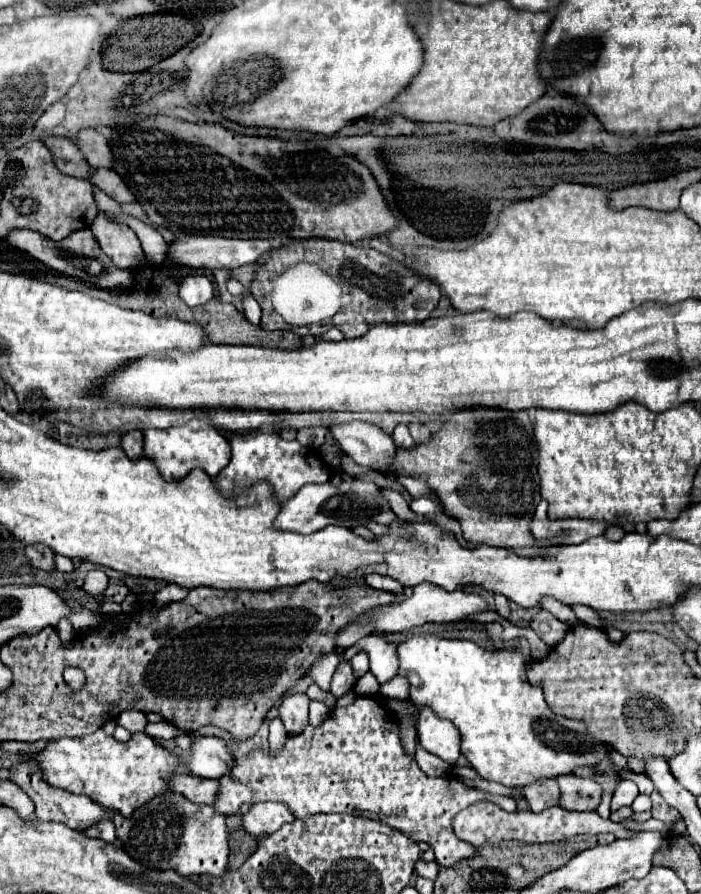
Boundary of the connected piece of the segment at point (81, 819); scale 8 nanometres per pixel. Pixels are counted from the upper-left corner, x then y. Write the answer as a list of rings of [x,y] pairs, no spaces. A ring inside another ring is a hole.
[[[24,761],[16,767],[12,767],[10,773],[12,773],[12,781],[16,781],[28,793],[28,797],[34,801],[36,817],[42,819],[42,821],[60,821],[60,823],[76,829],[76,831],[86,831],[94,823],[102,821],[104,815],[106,815],[106,809],[102,805],[96,805],[92,799],[88,799],[84,795],[72,795],[68,791],[54,789],[52,785],[48,785],[48,781],[44,781],[44,777],[40,775],[40,771],[34,763]]]

